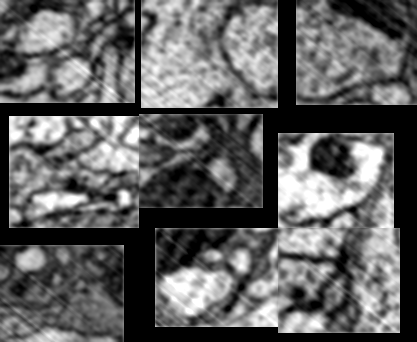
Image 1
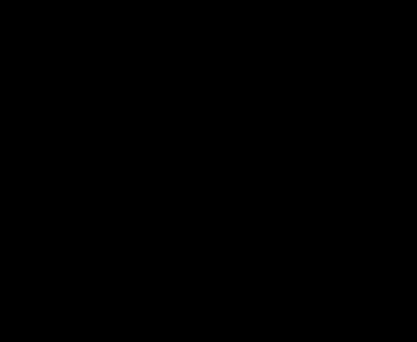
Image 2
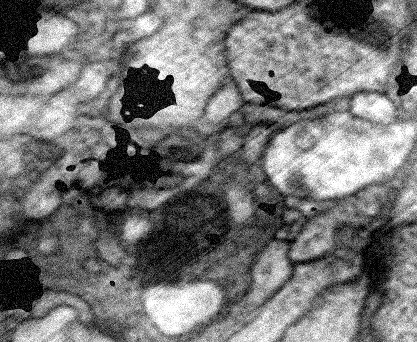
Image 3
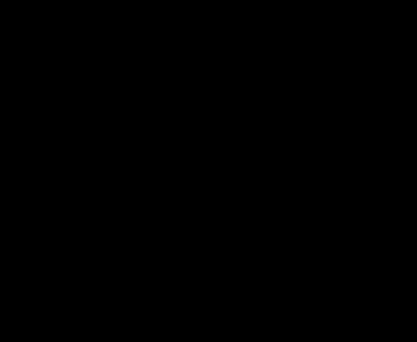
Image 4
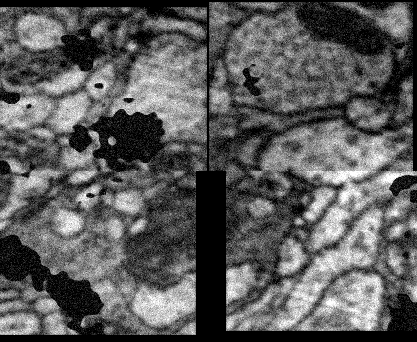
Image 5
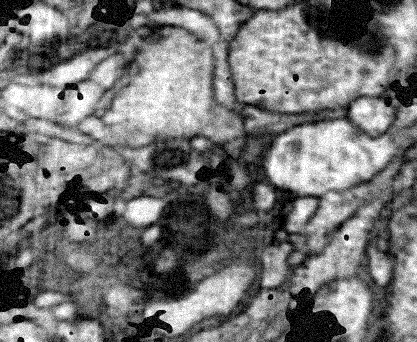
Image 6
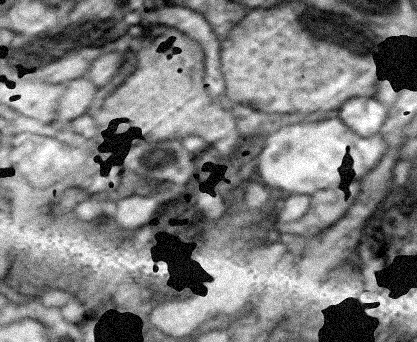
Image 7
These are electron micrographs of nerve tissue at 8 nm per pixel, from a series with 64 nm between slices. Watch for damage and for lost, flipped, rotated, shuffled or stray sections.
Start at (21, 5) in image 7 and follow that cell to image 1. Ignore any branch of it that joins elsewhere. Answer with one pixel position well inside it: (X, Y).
(46, 30)

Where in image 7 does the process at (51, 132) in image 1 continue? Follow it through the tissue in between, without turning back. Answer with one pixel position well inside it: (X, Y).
(76, 102)

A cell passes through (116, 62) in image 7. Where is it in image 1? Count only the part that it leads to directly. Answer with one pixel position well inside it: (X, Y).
(72, 74)

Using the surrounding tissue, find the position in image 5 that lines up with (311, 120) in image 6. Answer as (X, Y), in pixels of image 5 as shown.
(306, 121)

